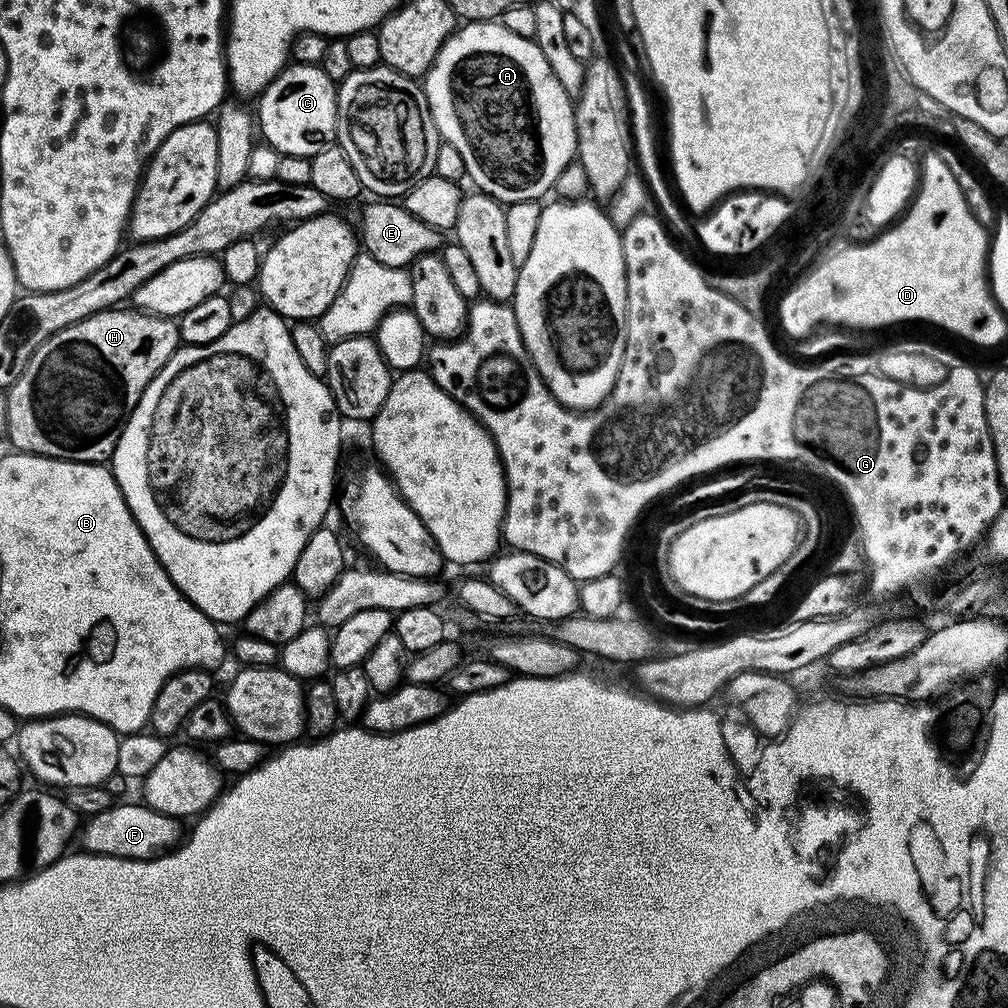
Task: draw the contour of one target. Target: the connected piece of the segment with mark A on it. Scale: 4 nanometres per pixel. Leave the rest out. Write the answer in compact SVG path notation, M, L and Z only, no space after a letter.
M468 22L457 27L455 33L449 36L447 42L440 48L438 58L432 63L428 75L423 77L422 87L424 96L428 99L428 108L432 111L432 120L436 124L437 130L440 131L441 141L454 146L454 150L458 150L458 154L462 154L462 162L466 162L467 179L469 181L472 179L476 183L475 187L485 196L493 196L505 206L527 200L539 201L540 196L549 195L558 174L562 174L562 170L566 170L566 166L573 163L574 157L577 155L576 114L573 97L568 95L568 92L558 82L558 78L550 70L550 62L546 62L535 39L520 37L505 28L503 23Z

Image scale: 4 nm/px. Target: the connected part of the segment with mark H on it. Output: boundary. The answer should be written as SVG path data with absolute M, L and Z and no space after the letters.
M105 310L95 312L87 316L85 320L77 320L75 324L67 324L61 332L53 332L48 339L44 340L33 356L29 364L22 370L21 377L14 382L11 388L7 389L8 398L8 430L6 439L13 444L15 451L20 454L31 454L34 456L49 456L52 460L77 460L79 464L94 464L104 462L112 455L112 451L118 446L118 438L122 434L124 424L130 418L130 414L138 406L146 386L166 366L166 362L181 347L180 326L175 319L168 319L165 316L152 315L141 310L132 312L120 312L124 310Z

